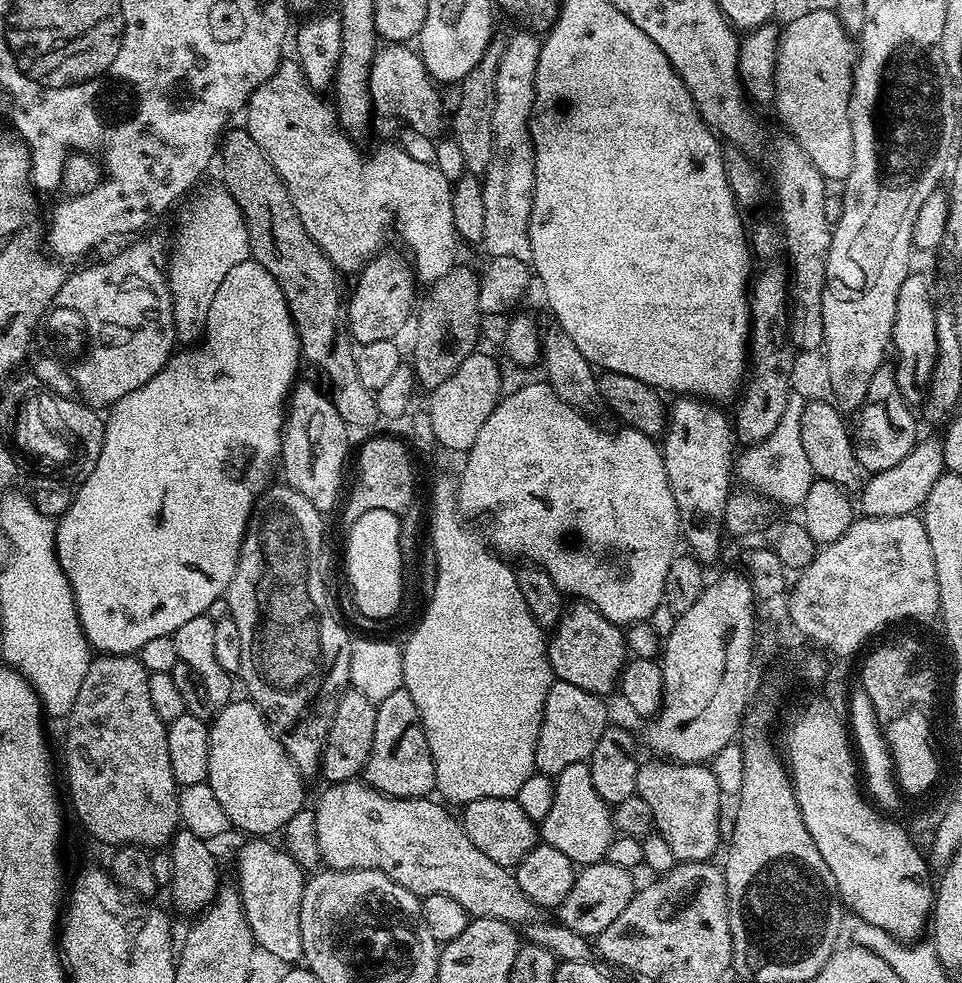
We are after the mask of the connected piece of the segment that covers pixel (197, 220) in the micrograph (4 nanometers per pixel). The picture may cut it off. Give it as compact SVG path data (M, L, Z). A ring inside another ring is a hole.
M217 186L213 192L204 192L192 204L192 213L184 220L184 225L180 228L180 252L176 252L170 256L170 263L166 268L168 278L168 289L172 295L172 319L176 321L177 329L184 330L188 328L188 332L192 336L199 337L202 332L201 321L206 313L210 310L210 302L214 302L214 294L218 294L218 286L222 286L222 278L226 278L226 274L230 274L230 270L234 270L234 266L238 266L238 262L249 259L248 251L248 231L246 230L246 222L242 218L242 214L238 210L238 202L234 202L234 198L223 187Z

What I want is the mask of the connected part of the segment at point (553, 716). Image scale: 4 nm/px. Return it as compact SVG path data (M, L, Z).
M553 679L546 694L542 726L538 734L537 773L555 778L562 774L562 770L566 770L566 766L574 766L574 762L591 761L598 738L602 738L602 734L610 727L608 708L604 704L607 703L601 697L582 690L582 686Z

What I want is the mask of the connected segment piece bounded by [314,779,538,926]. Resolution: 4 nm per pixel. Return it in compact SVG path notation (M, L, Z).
M359 779L347 780L344 784L328 784L325 789L320 801L314 805L314 811L320 858L329 869L338 872L355 868L378 870L398 882L398 886L406 886L406 890L415 896L423 898L442 894L454 898L454 902L458 902L458 906L467 910L472 918L498 918L513 926L524 926L537 919L536 904L522 894L522 886L518 886L515 875L509 869L498 866L494 858L486 858L486 854L470 842L463 823L457 817L455 820L443 803L435 804L432 798L407 800L387 796Z

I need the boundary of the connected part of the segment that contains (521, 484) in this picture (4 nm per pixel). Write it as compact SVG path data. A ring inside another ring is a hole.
M547 382L528 384L525 388L510 393L509 396L507 393L496 405L490 418L482 422L482 430L478 430L478 438L474 438L474 446L466 453L468 461L464 464L464 473L461 474L460 480L458 479L456 503L465 517L480 516L483 512L492 516L492 529L489 530L487 539L501 557L511 558L513 561L524 560L520 562L527 562L529 565L546 570L546 574L554 578L554 582L560 587L565 597L593 604L610 622L621 626L631 626L651 618L656 607L665 599L666 574L673 557L678 552L676 540L678 544L682 536L680 515L678 506L674 502L674 494L670 490L661 445L653 437L633 428L621 427L620 432L608 433L592 423L596 422L578 409L571 408L566 402L562 402L562 398L558 398L558 394Z

